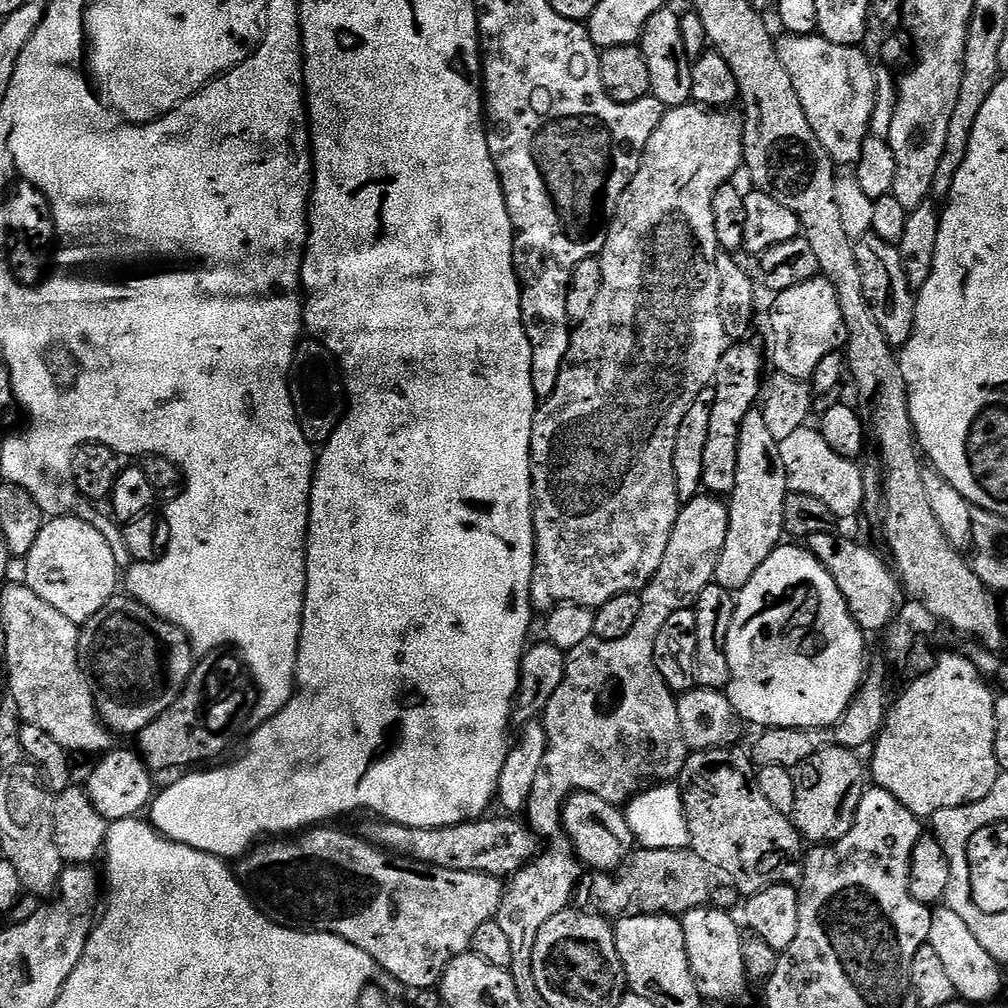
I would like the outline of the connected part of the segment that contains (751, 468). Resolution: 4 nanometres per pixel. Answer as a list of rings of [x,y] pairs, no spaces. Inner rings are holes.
[[[763,411],[748,412],[738,442],[738,474],[728,504],[726,546],[722,546],[715,579],[715,583],[729,594],[739,594],[746,582],[758,574],[758,566],[762,566],[785,539],[784,503],[789,488],[779,448],[780,442],[770,434]]]

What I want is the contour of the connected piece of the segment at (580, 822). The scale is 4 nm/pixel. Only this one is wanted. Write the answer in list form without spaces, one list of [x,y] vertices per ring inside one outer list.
[[[574,792],[564,801],[564,831],[576,850],[577,857],[596,872],[615,873],[625,867],[637,847],[636,838],[628,828],[627,815],[617,805],[598,798],[598,794]]]

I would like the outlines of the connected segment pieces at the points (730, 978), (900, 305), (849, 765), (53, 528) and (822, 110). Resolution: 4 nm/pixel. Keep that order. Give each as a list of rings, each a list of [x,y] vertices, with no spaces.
[[[695,908],[680,920],[682,930],[686,934],[686,954],[690,958],[690,970],[694,974],[694,982],[698,986],[701,997],[705,1001],[717,1000],[720,1004],[736,1004],[748,992],[750,977],[744,961],[746,940],[740,937],[740,928],[732,917],[731,911],[722,908]]]
[[[880,237],[861,241],[856,247],[856,257],[863,272],[863,292],[872,307],[875,321],[893,347],[902,348],[912,337],[916,320],[916,294],[905,274],[904,260],[899,249]]]
[[[835,744],[810,754],[806,762],[794,769],[796,789],[794,810],[790,817],[801,837],[812,846],[831,846],[845,836],[854,826],[862,794],[866,791],[866,764],[850,748]]]
[[[59,516],[52,518],[57,520],[49,519],[45,523],[28,552],[26,583],[38,598],[42,598],[42,602],[50,602],[50,606],[66,614],[70,622],[83,626],[117,595],[116,552],[94,525],[76,516]]]
[[[780,34],[775,41],[776,57],[786,66],[786,74],[798,90],[798,102],[802,102],[802,110],[833,165],[857,165],[864,141],[870,136],[876,100],[877,69],[868,61],[865,49],[838,46],[819,34]]]

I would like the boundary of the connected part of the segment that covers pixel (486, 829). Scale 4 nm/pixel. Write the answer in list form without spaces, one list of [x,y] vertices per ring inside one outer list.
[[[508,814],[499,815],[441,828],[415,828],[405,824],[376,822],[380,824],[366,825],[362,836],[369,844],[374,844],[393,856],[417,860],[420,864],[438,866],[442,870],[462,870],[511,878],[536,859],[542,844],[541,841],[540,844],[536,841],[537,833],[523,819],[513,818]]]

